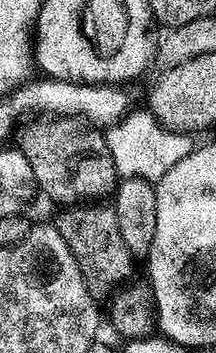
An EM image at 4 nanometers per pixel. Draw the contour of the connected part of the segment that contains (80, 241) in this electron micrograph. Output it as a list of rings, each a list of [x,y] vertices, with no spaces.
[[[76,203],[64,207],[54,218],[58,235],[66,239],[66,247],[70,247],[70,255],[74,255],[74,263],[78,263],[78,271],[82,271],[82,279],[88,290],[97,299],[109,296],[112,290],[123,284],[132,273],[134,258],[131,251],[122,243],[122,235],[118,231],[118,219],[115,208],[104,203]]]

